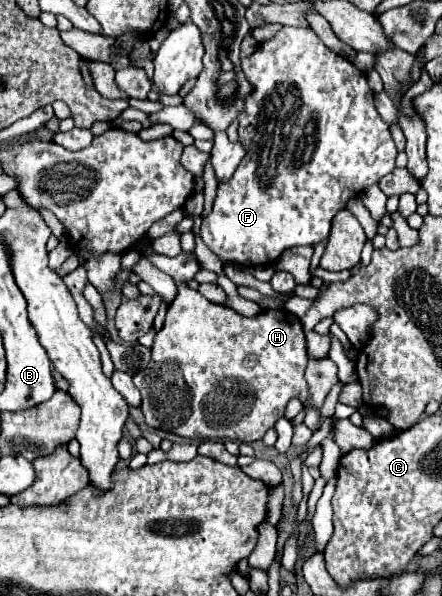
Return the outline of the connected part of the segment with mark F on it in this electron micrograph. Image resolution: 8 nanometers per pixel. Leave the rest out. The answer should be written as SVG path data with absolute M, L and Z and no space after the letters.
M283 26L251 56L243 58L241 68L253 86L243 116L239 116L239 142L245 148L245 158L231 180L219 184L213 210L201 224L201 240L221 264L259 266L275 262L287 248L317 246L327 240L331 220L345 208L347 200L393 172L397 148L387 122L375 110L373 90L365 74L329 50L311 26Z

